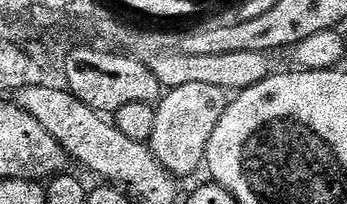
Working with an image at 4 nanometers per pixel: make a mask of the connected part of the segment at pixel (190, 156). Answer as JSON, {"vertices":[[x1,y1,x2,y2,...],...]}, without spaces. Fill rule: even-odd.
{"vertices":[[186,82,186,86,167,89,155,105,154,134,150,141,158,162,162,162,162,166,177,178,185,178,199,168,201,171,210,137,214,135,218,122,222,122,222,114,229,103,229,93,218,86,210,86,210,82]]}

